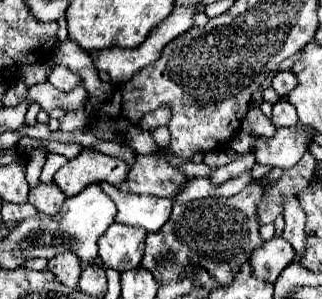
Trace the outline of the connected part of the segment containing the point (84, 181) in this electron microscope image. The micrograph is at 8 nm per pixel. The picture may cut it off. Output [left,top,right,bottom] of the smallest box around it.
[54,149,128,197]

